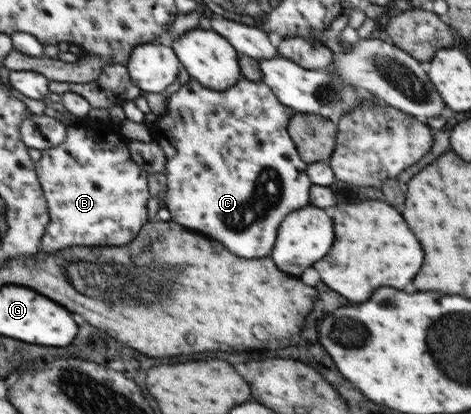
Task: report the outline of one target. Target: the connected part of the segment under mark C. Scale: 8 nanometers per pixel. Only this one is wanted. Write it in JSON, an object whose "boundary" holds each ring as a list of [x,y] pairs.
{"boundary":[[[245,77],[226,90],[207,88],[191,78],[178,91],[169,94],[166,106],[152,132],[168,155],[163,170],[167,176],[164,201],[171,220],[223,243],[237,257],[269,257],[279,223],[287,213],[309,205],[312,187],[306,172],[308,163],[300,157],[288,132],[288,123],[295,113],[293,108],[283,105],[265,82]]]}

